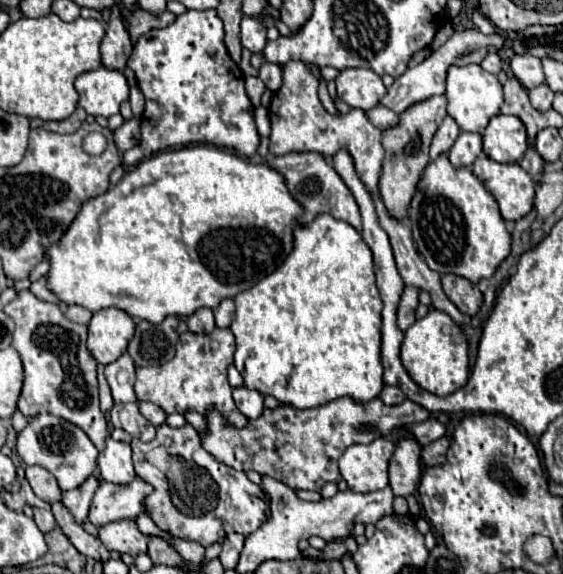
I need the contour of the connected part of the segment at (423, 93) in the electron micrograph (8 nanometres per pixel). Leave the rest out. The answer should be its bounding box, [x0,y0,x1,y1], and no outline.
[382,28,508,112]

